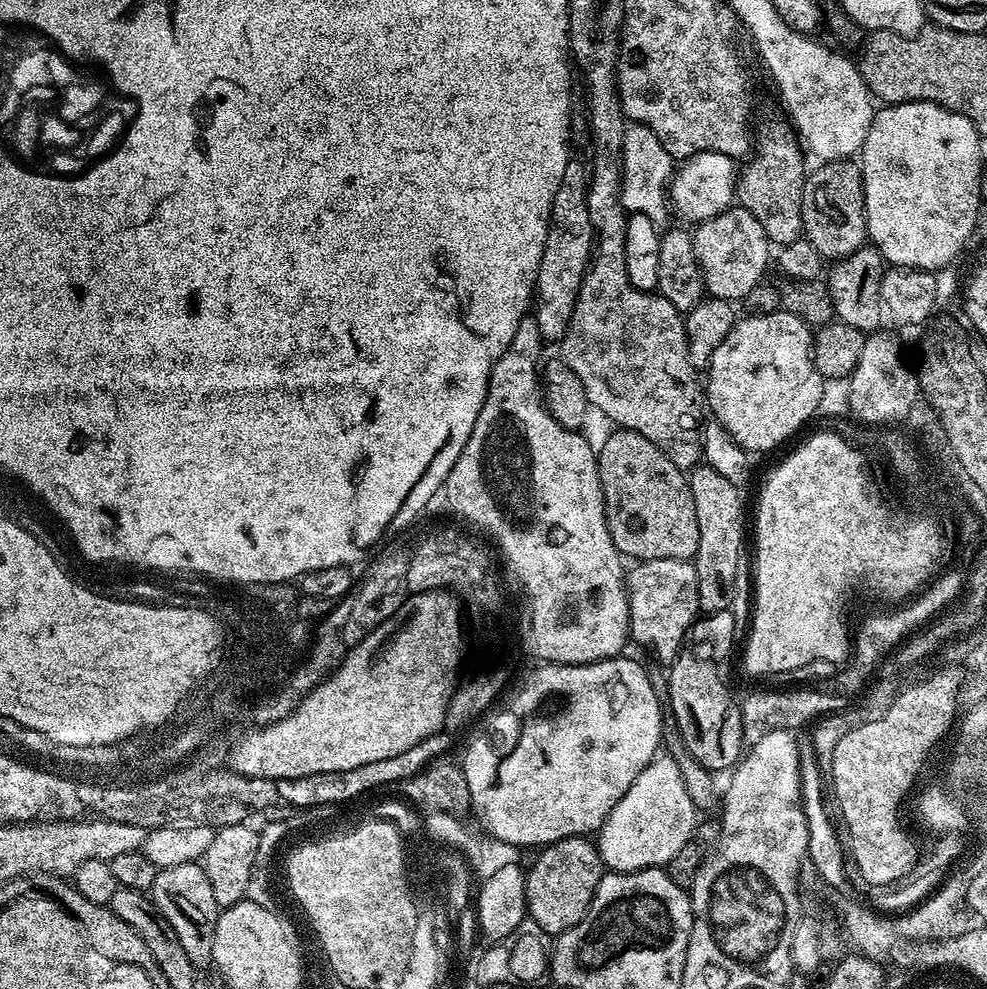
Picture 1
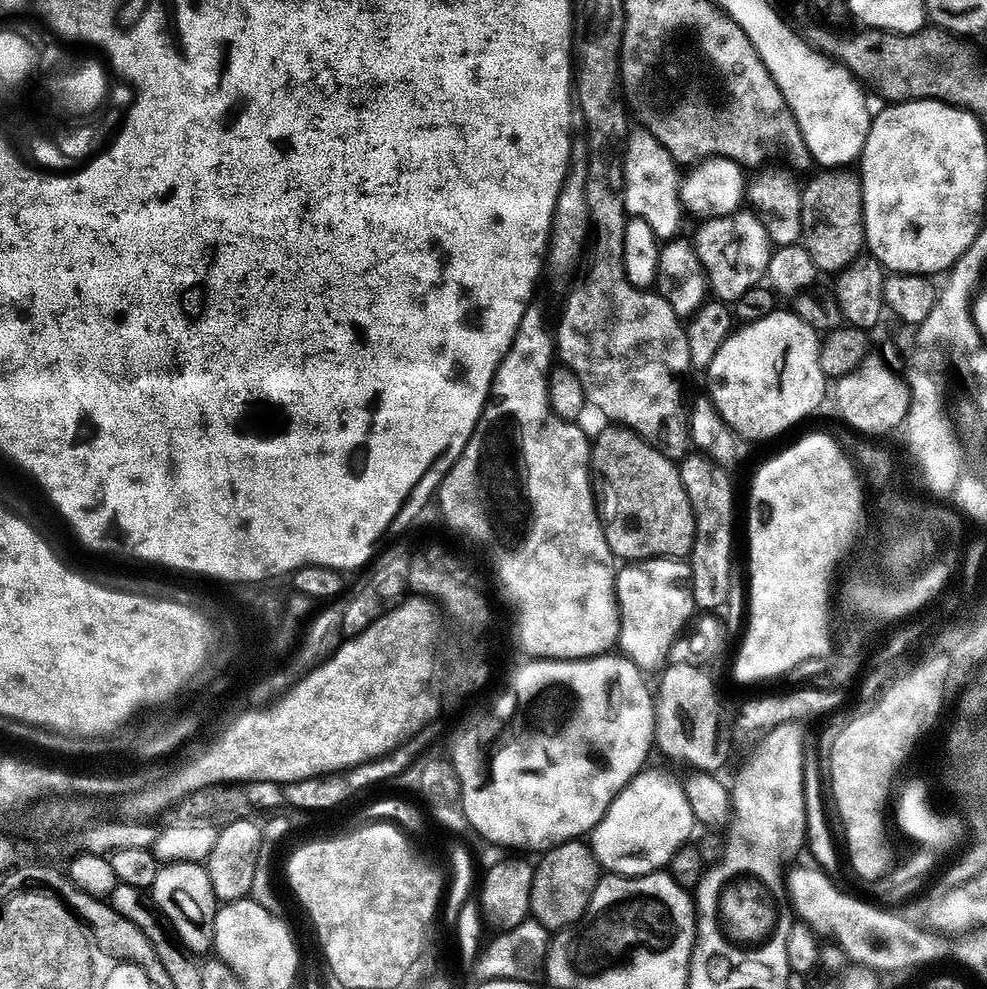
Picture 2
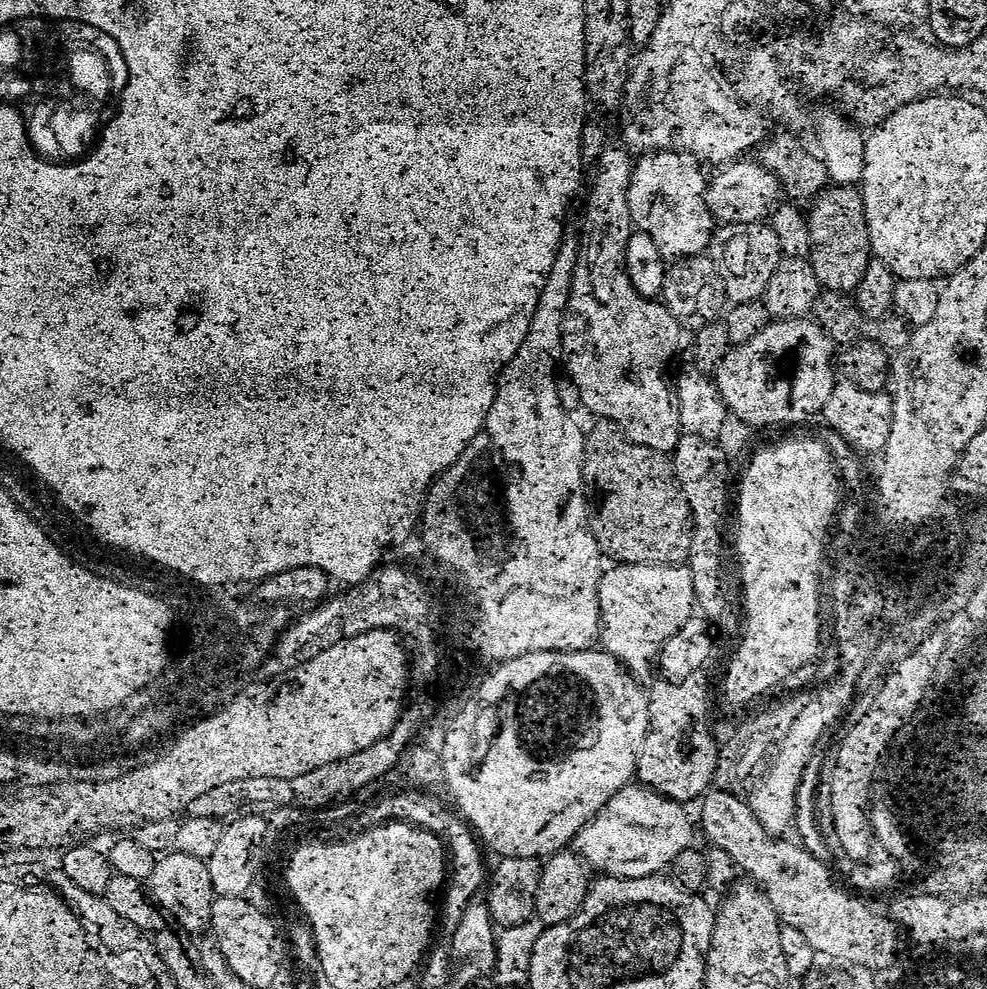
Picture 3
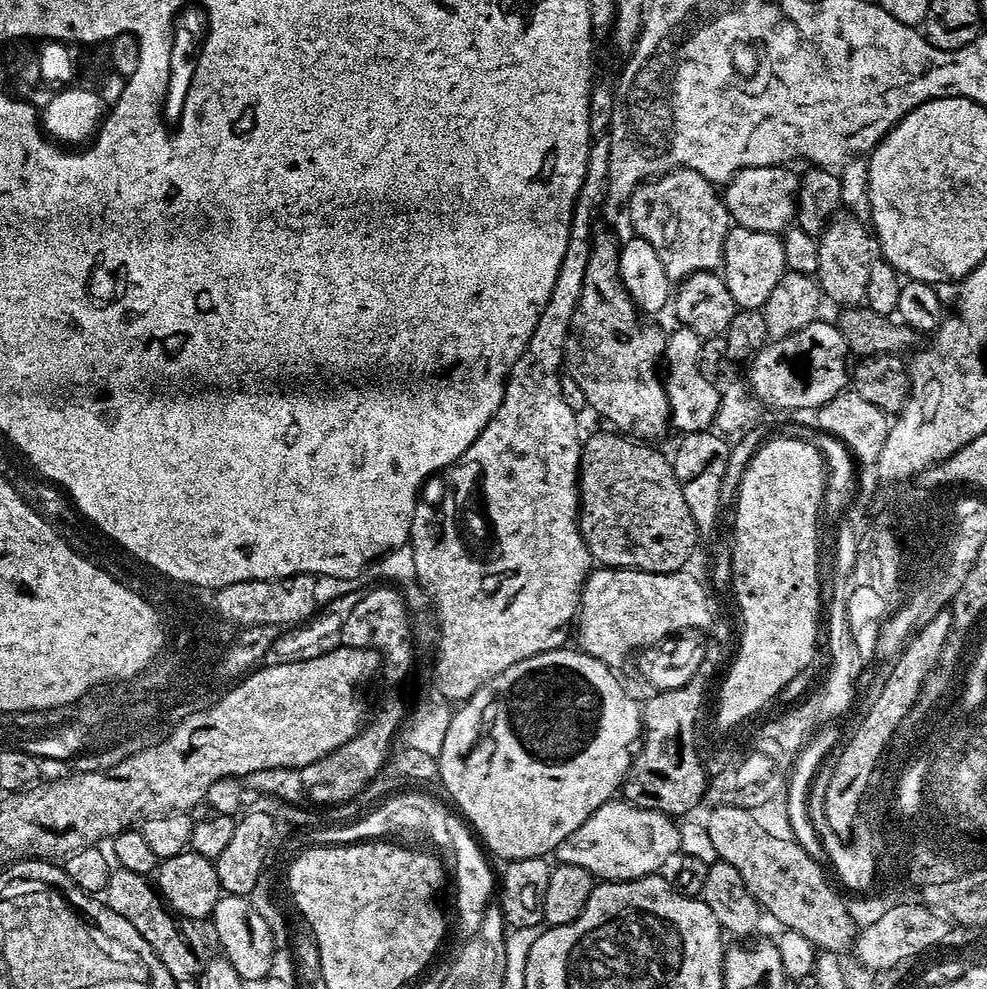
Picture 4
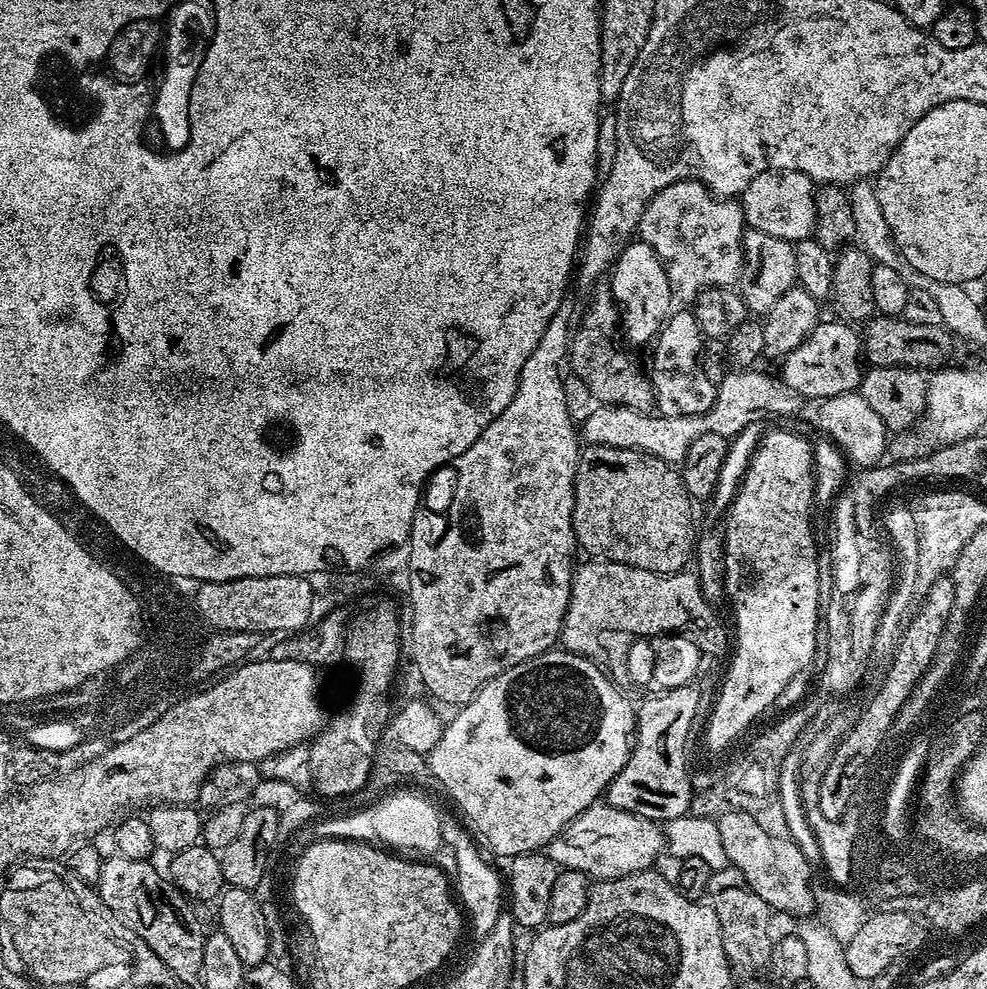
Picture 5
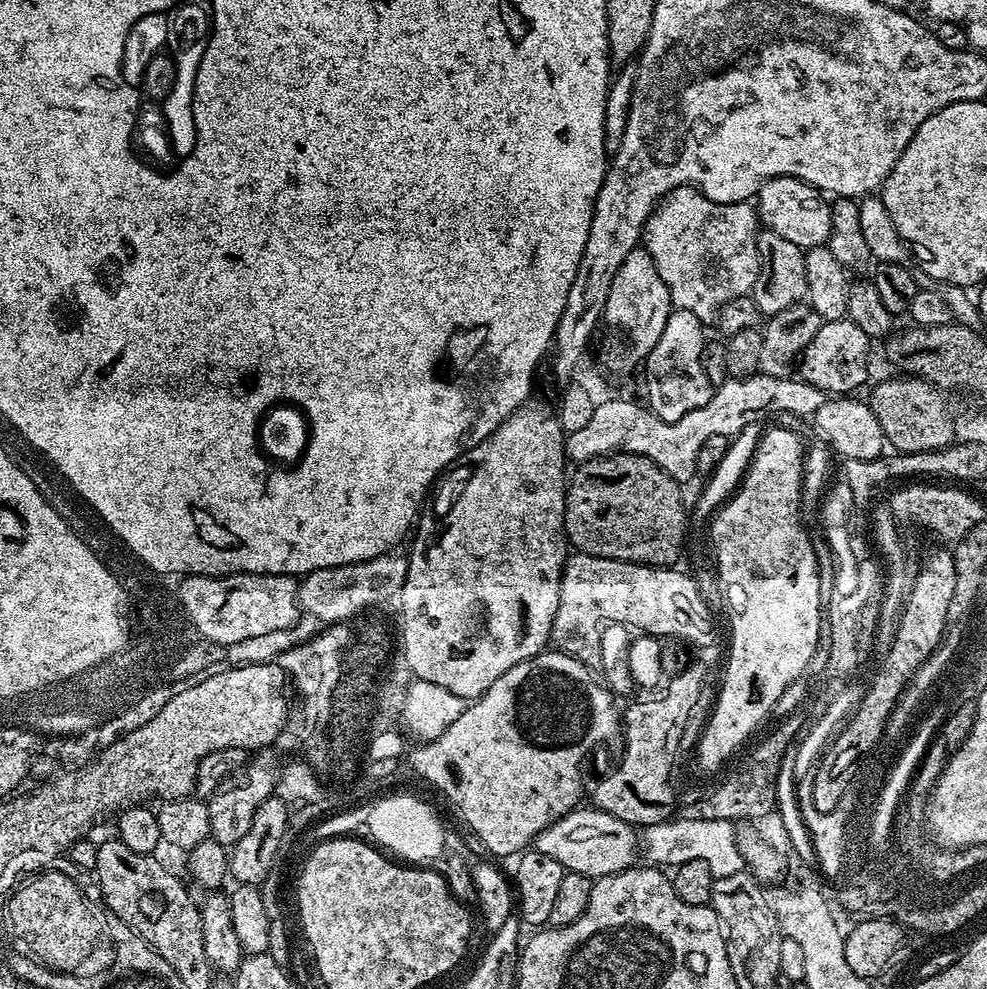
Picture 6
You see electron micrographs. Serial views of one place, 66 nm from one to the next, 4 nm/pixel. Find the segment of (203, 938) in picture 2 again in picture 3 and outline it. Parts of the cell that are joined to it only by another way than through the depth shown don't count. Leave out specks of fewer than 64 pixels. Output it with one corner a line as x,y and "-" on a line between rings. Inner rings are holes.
175,850
169,852
169,856
161,855
157,859
154,874
150,874
150,878
146,881
146,891
185,933
207,933
212,927
214,899
208,865
205,861
185,852

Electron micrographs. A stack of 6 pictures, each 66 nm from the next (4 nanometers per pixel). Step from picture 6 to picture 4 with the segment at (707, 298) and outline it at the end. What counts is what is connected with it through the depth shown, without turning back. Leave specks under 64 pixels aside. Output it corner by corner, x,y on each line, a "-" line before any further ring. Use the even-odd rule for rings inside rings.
675,168
673,172
667,172
664,176
639,184
628,200
627,215
629,222
632,223
631,231
646,238
646,242
654,246
669,281
679,282
695,272
710,272
721,267
726,234
729,228
733,227
732,216
724,206
717,185
702,178
702,174
689,168

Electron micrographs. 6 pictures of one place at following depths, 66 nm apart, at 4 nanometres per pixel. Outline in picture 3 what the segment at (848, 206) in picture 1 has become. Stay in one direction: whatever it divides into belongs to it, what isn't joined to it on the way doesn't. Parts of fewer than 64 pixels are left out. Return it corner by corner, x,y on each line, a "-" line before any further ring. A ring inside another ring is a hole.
837,184
823,188
812,201
806,215
810,230
810,250
806,258
814,266
814,274
818,274
821,289
845,294
855,293
872,256
866,230
866,210
859,187

